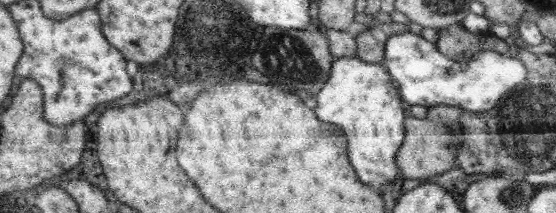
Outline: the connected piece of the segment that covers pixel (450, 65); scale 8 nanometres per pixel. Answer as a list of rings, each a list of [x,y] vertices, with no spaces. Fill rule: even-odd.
[[[410,31],[388,38],[383,59],[390,75],[398,80],[402,99],[408,105],[422,105],[425,108],[444,105],[462,108],[466,113],[488,111],[513,87],[528,80],[525,64],[513,56],[504,56],[496,51],[479,51],[465,61],[453,60],[431,41]]]

